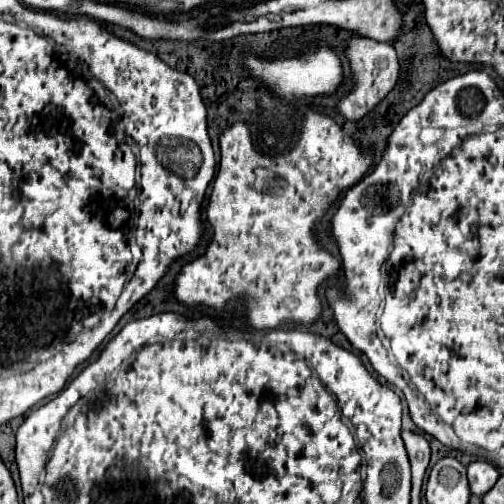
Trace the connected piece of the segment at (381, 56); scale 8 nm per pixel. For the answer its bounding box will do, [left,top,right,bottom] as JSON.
[336,37,400,121]

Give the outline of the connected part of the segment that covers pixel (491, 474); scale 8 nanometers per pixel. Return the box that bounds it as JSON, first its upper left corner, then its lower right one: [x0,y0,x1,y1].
[468,461,500,497]

